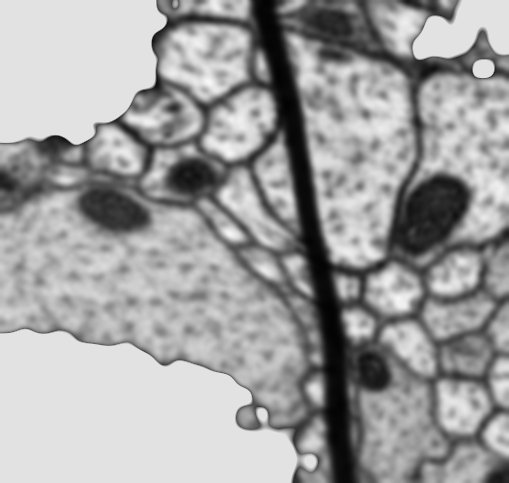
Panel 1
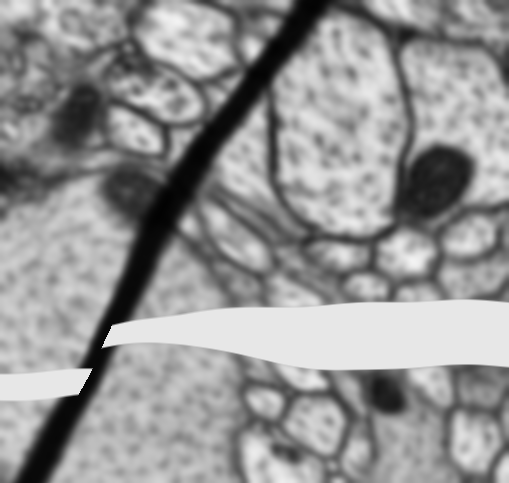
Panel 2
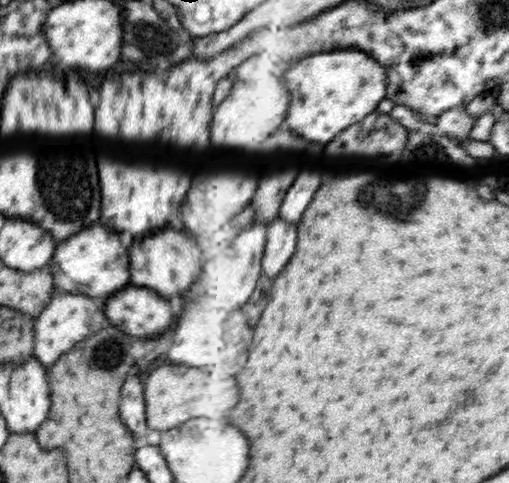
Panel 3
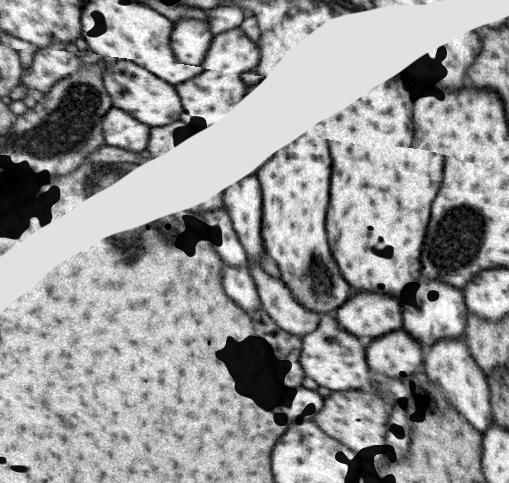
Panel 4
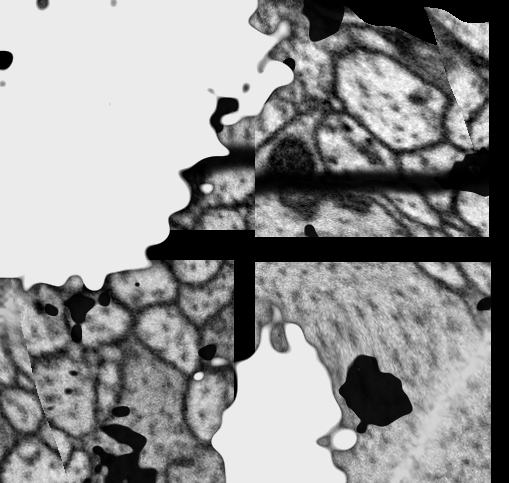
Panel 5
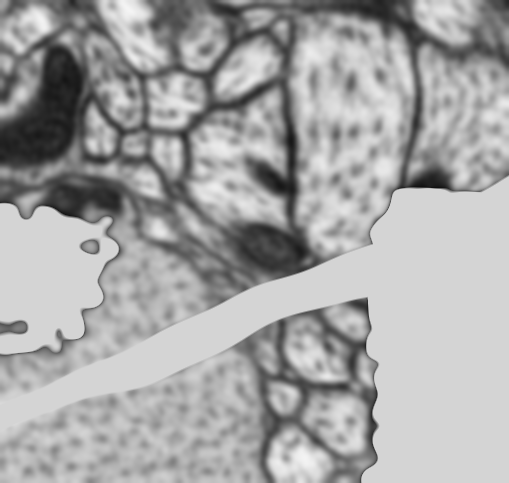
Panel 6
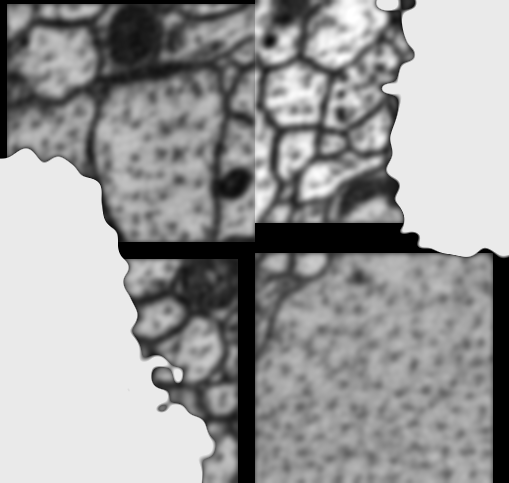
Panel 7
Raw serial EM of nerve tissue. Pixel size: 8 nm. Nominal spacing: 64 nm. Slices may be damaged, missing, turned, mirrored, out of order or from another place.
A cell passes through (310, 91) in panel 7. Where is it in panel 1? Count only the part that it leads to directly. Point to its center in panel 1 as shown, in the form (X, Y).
(244, 123)

